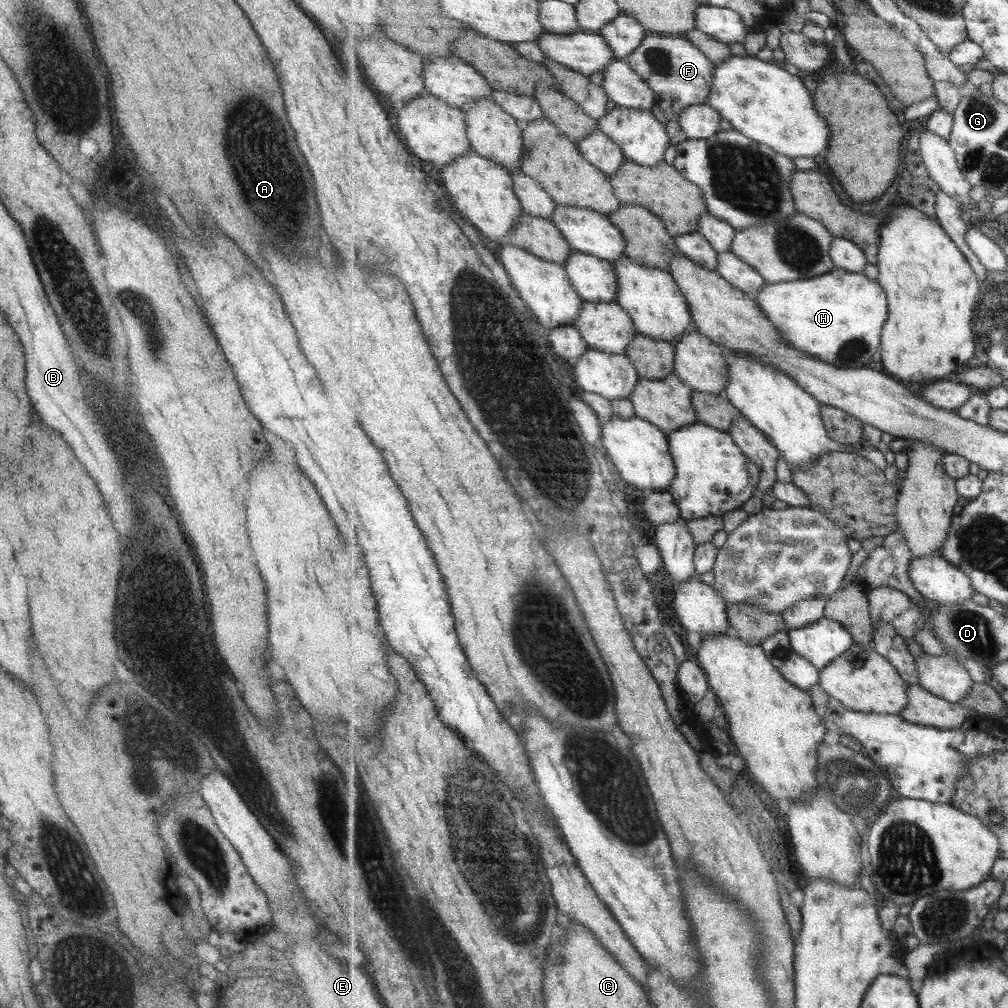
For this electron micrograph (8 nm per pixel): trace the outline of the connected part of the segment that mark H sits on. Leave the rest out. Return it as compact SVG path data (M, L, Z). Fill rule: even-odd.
M834 268L809 280L767 283L755 299L789 346L837 368L872 366L873 356L882 348L888 298L880 282L871 281L863 271Z

